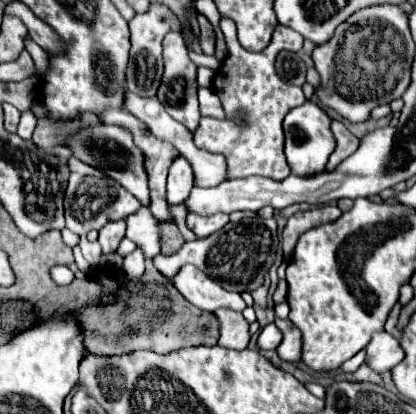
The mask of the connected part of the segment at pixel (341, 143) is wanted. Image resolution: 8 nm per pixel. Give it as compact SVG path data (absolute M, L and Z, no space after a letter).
M334 121L334 123L332 123L332 131L334 131L334 137L336 137L336 141L338 141L338 147L336 147L336 151L330 155L330 161L328 161L328 165L326 165L328 171L334 171L334 169L340 165L340 161L344 161L346 157L350 157L350 155L358 149L358 145L360 145L360 141L358 141L340 121Z

